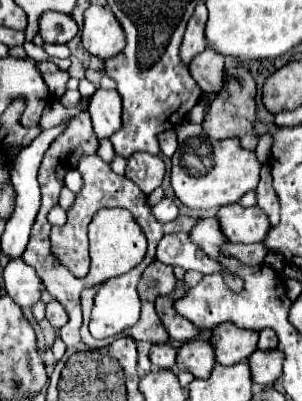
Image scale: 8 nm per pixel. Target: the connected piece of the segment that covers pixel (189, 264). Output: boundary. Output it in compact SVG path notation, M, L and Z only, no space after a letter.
M184 232L166 234L158 244L156 260L170 266L182 266L184 270L198 270L202 274L222 274L226 286L230 286L234 292L242 290L240 278L230 274L220 262L208 258L196 244L190 242L190 236Z

